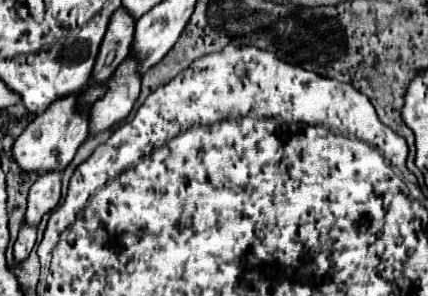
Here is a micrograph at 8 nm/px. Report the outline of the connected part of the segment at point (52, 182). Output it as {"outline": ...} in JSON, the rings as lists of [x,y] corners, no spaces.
{"outline":[[[47,173],[29,191],[29,205],[25,213],[27,225],[39,225],[41,217],[59,203],[61,197],[61,173]]]}

